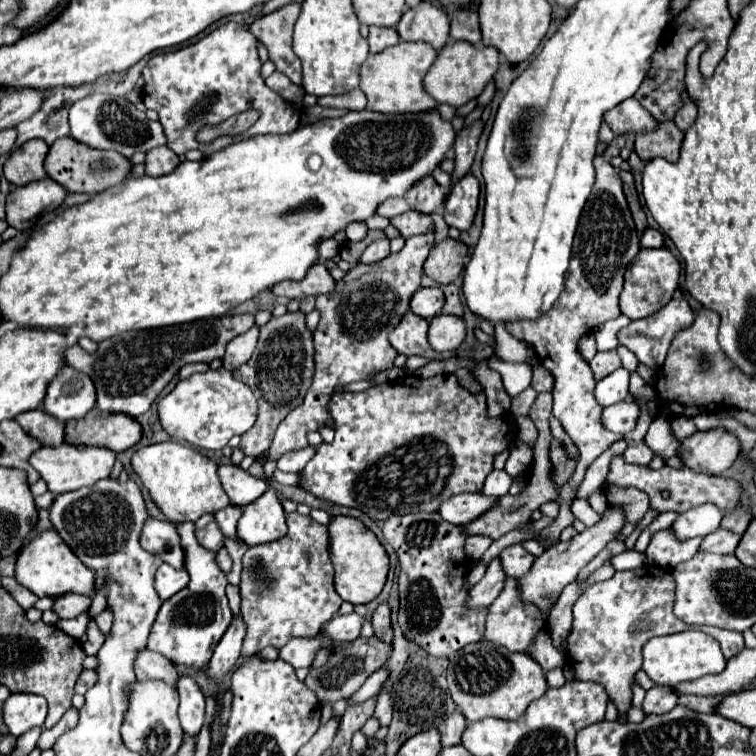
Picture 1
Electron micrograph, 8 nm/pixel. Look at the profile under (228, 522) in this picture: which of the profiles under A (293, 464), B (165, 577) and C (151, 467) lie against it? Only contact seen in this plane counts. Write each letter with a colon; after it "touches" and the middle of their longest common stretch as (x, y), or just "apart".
A: apart
B: apart
C: touches (221, 509)

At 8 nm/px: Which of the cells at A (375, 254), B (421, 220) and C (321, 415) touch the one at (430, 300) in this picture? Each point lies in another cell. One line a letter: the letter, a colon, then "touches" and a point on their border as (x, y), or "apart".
A: apart
B: apart
C: touches (411, 296)

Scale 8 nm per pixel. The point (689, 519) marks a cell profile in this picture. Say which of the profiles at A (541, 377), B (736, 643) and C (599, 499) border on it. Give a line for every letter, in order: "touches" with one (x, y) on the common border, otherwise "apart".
A: apart
B: apart
C: apart

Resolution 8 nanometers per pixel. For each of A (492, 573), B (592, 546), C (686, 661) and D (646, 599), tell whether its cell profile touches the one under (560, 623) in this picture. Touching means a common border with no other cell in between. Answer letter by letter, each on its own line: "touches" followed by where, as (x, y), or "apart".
A: apart
B: touches (559, 596)
C: apart
D: touches (572, 614)

